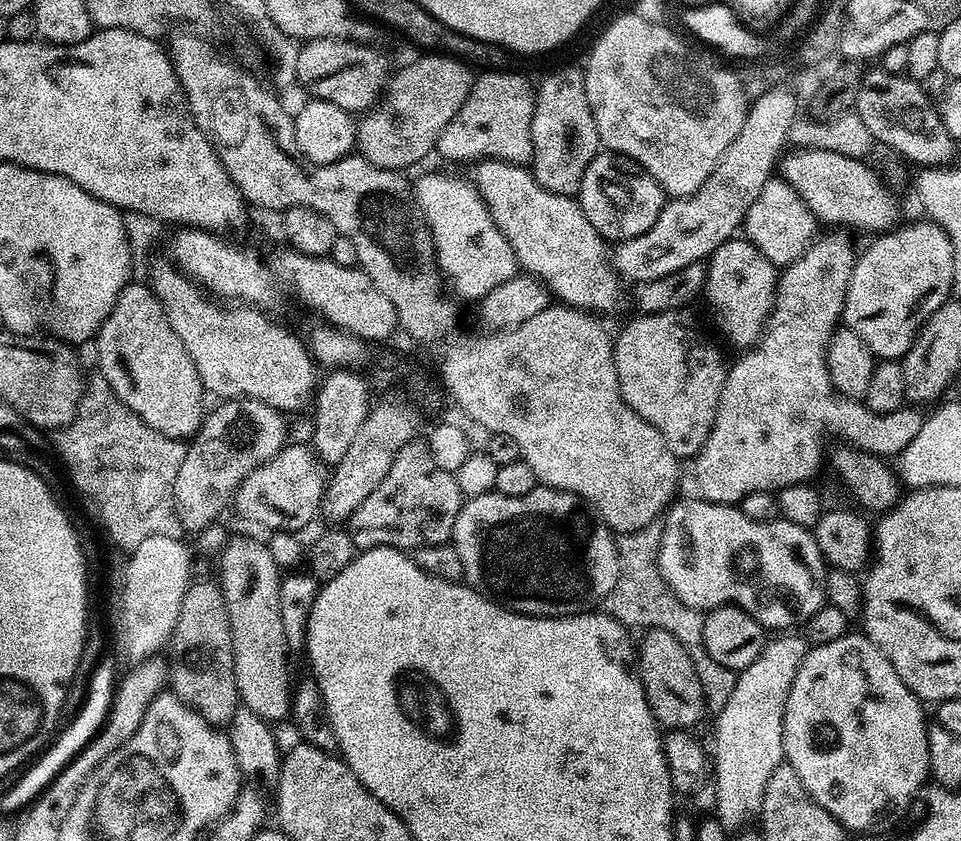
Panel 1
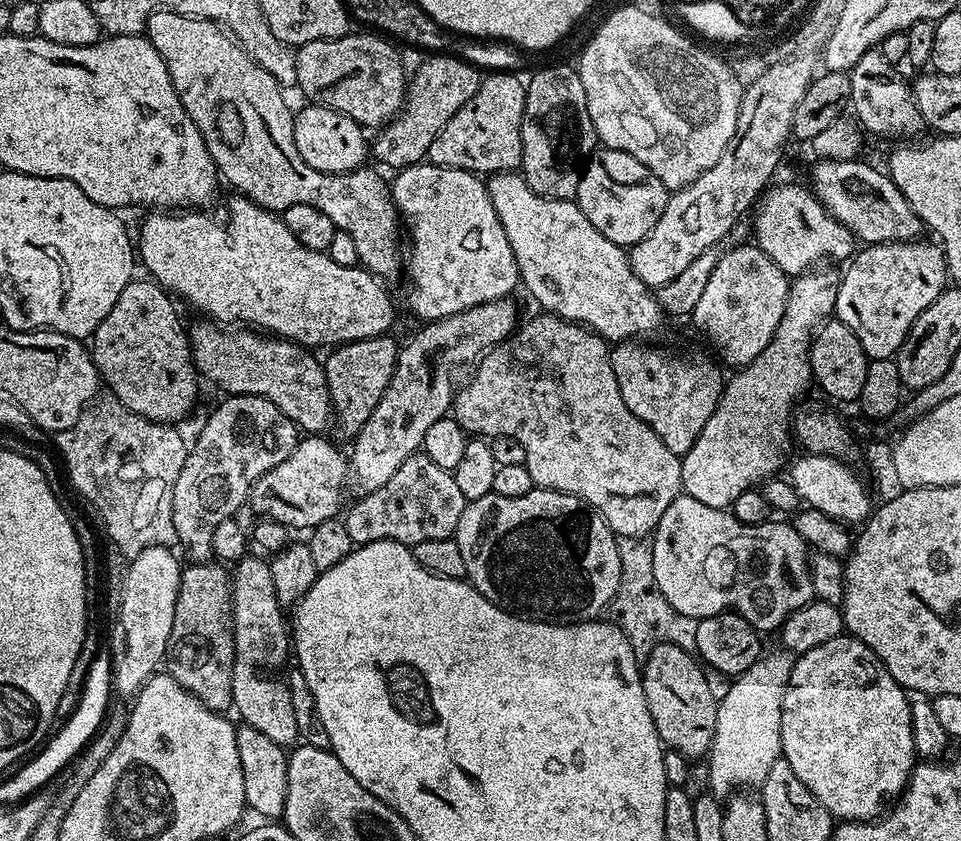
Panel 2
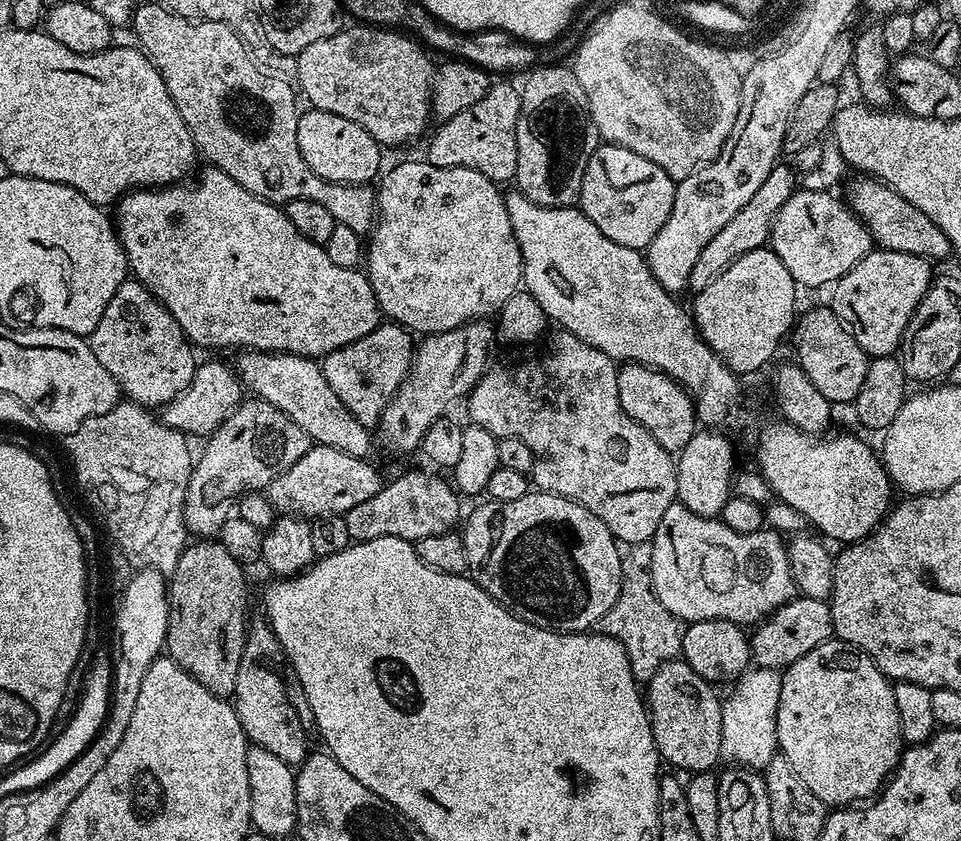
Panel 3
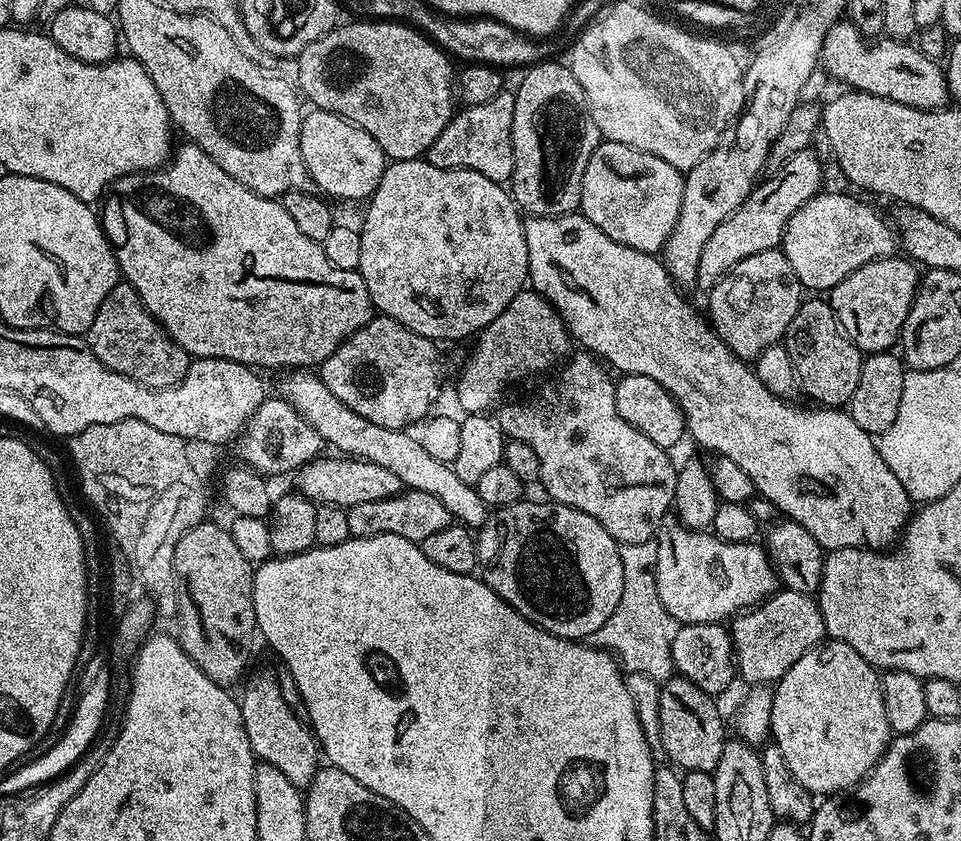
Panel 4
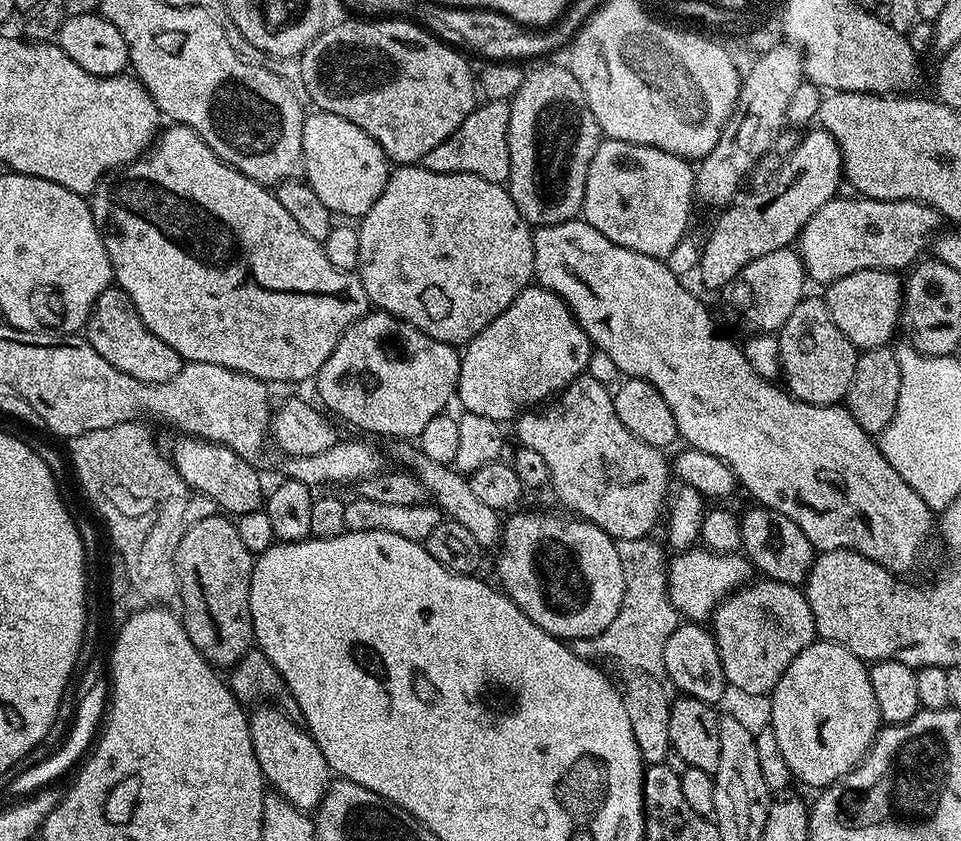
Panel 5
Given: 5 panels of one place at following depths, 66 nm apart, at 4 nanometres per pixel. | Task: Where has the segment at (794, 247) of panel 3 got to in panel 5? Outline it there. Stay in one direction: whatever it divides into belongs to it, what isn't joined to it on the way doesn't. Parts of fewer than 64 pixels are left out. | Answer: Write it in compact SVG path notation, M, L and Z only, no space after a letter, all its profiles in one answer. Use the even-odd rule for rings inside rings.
M862 195L851 200L837 198L826 202L804 223L798 237L798 253L807 279L827 286L858 270L901 270L915 265L921 259L920 251L929 247L941 228L940 213L917 200L870 200Z

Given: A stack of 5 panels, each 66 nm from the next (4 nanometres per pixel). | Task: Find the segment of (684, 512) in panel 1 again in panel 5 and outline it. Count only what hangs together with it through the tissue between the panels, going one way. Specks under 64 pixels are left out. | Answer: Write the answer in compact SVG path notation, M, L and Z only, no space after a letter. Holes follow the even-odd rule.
M703 546L677 551L667 561L670 602L681 617L692 622L704 622L728 595L749 583L754 569L743 555L734 552L712 552Z

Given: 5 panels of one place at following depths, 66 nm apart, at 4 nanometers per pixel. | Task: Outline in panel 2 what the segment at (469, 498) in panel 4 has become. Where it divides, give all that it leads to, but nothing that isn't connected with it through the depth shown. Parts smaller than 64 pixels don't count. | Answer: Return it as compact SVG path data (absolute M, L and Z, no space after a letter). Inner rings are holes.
M200 322L204 324L196 324L190 328L188 332L188 342L192 346L192 360L196 364L196 371L201 377L204 376L212 384L217 384L221 388L221 393L231 394L233 396L261 396L270 402L274 402L274 406L278 406L278 410L282 410L282 414L286 418L290 418L296 424L297 429L304 434L324 434L327 433L328 423L333 423L334 413L332 410L332 399L328 390L328 383L326 382L326 374L324 373L324 365L318 359L315 360L313 353L309 349L293 344L290 340L282 340L271 334L257 334L252 330L240 330L244 332L232 332L236 330L225 330L219 323L216 322Z

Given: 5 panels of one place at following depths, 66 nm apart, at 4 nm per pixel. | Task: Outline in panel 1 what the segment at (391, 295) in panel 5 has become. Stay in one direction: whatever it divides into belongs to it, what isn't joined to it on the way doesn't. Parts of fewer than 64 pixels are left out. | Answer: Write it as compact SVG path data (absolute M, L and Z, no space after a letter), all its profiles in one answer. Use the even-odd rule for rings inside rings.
M428 172L418 177L416 184L414 180L414 203L430 230L436 262L447 283L449 280L456 287L457 297L465 296L476 302L490 294L494 286L502 286L502 282L517 275L518 265L510 242L506 242L502 230L490 218L479 190L464 180L444 172Z

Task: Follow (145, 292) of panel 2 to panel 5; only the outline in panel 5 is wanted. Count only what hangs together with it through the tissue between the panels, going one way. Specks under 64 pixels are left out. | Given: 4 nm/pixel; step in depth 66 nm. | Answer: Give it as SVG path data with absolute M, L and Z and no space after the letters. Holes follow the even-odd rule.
M110 286L98 294L88 316L86 339L98 354L102 354L102 358L106 358L106 362L110 362L110 366L147 384L174 378L182 363L180 355L144 325L138 310L134 310L134 302L130 302L128 295L118 286Z

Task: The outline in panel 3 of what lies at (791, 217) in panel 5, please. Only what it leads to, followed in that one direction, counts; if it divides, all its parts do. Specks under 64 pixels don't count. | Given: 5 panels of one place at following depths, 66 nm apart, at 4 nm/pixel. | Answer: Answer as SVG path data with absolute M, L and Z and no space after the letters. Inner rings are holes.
M784 162L777 163L776 167L770 170L766 182L762 182L762 186L758 186L758 190L751 196L750 202L746 202L746 206L742 206L742 210L738 210L738 214L734 214L734 218L730 218L730 222L726 222L726 226L722 226L722 230L718 230L714 238L710 238L706 250L698 254L698 262L694 262L694 270L690 270L688 288L697 294L704 287L709 286L710 282L718 278L740 256L755 248L765 247L772 235L772 223L776 212L792 197L792 193L797 191L797 188L795 174L784 165Z

